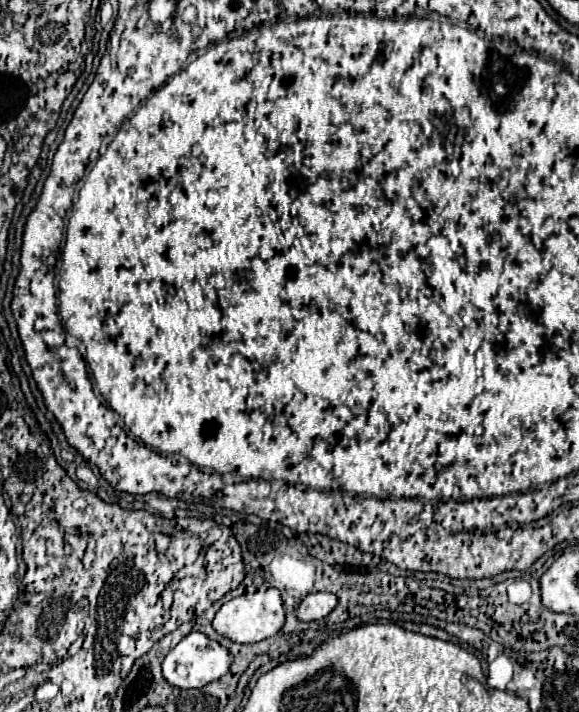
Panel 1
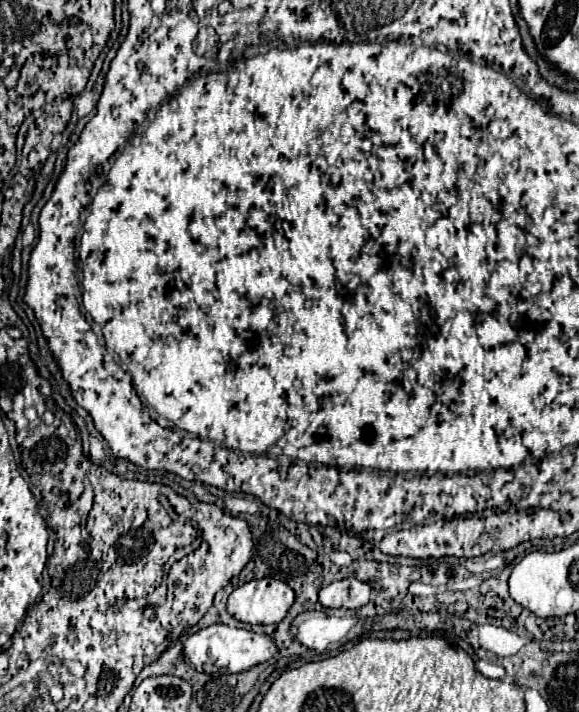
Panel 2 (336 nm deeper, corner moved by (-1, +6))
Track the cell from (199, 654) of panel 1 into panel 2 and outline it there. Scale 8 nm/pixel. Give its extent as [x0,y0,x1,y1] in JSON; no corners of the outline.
[183,624,277,674]

